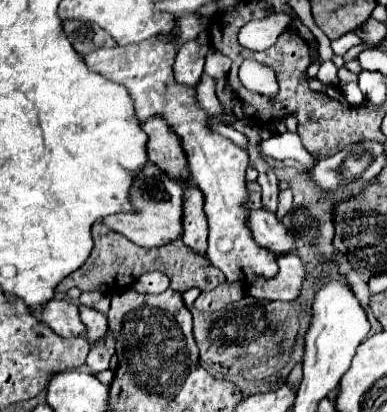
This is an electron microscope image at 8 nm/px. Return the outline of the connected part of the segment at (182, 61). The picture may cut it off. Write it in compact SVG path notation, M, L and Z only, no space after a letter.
M188 41L176 53L174 63L174 79L180 85L196 87L204 73L204 55L208 47L200 47L196 41Z

